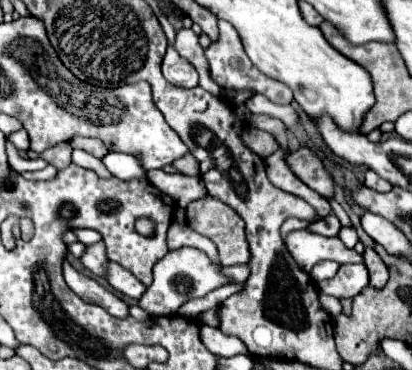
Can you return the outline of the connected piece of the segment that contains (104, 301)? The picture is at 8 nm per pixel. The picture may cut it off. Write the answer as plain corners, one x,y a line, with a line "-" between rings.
68,261
62,263
62,273
64,273
64,281
66,285
86,303
98,305
102,309
106,309
112,317
126,317
128,315
128,305
118,299
112,291
104,289
98,281
78,273

